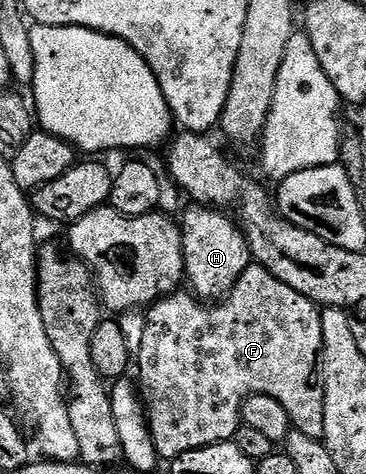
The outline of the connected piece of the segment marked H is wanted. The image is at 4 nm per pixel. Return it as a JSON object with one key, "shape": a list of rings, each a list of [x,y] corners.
{"shape":[[[191,205],[182,215],[183,273],[186,286],[204,301],[225,298],[233,289],[233,285],[237,285],[241,273],[245,273],[245,269],[253,265],[251,250],[243,231],[234,218],[223,209]]]}

